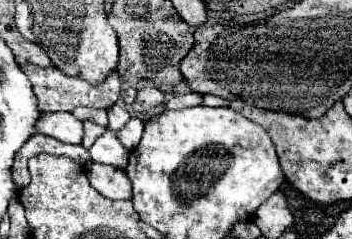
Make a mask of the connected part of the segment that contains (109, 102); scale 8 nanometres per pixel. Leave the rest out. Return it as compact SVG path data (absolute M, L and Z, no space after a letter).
M22 64L20 68L32 82L40 112L72 112L78 106L108 110L118 102L120 92L122 92L122 78L118 76L118 70L114 70L110 76L106 76L106 80L102 80L102 84L86 84L86 80L66 76L60 68L54 68L54 66L38 68L36 64Z

